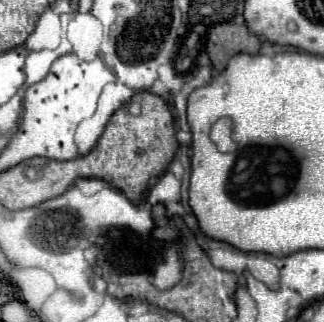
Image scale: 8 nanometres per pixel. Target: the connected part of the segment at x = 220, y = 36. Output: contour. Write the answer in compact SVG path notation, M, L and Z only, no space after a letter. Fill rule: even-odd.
M223 22L209 30L207 52L217 72L221 72L227 66L231 56L239 52L257 54L259 48L261 48L261 40L255 34L251 34L245 24L237 26L237 24Z

